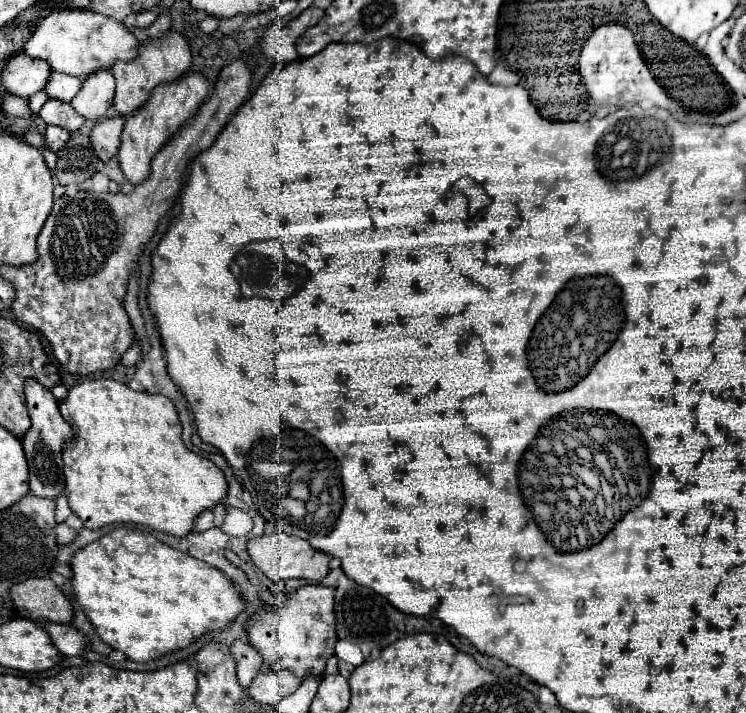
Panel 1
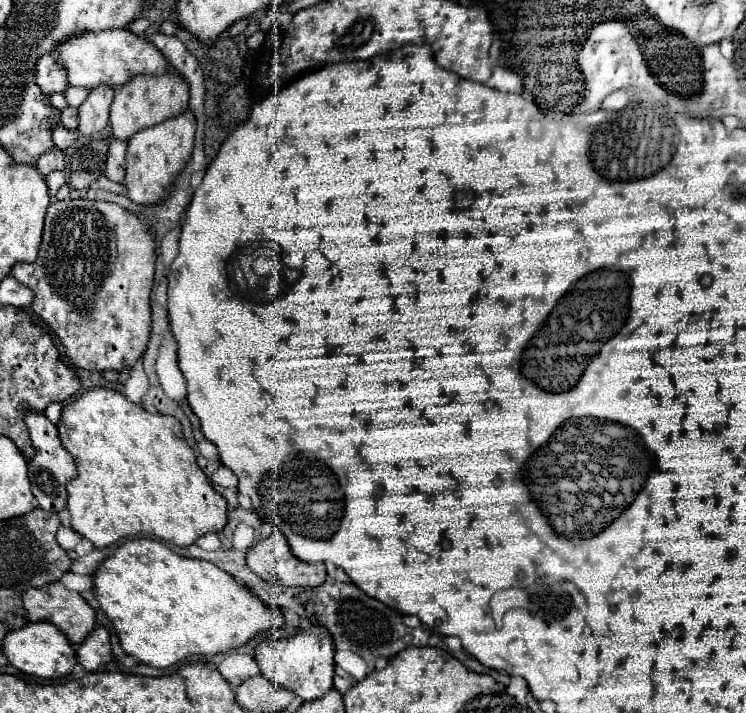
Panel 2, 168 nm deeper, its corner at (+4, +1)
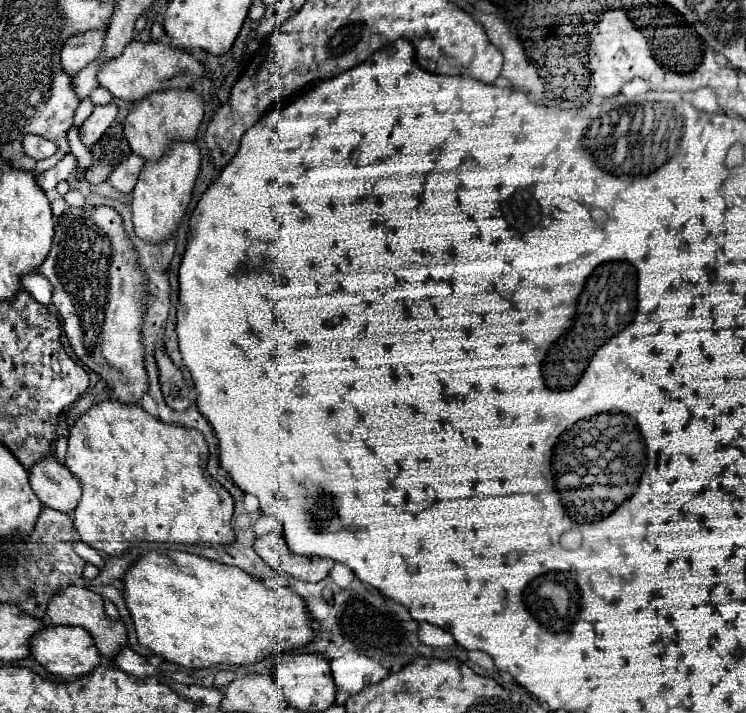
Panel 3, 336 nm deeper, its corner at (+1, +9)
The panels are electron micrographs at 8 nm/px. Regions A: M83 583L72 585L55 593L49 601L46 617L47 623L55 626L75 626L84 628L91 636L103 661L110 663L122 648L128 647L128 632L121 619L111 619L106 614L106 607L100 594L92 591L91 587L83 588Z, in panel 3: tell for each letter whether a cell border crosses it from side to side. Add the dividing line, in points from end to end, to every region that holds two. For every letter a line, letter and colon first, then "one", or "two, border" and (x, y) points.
A: one

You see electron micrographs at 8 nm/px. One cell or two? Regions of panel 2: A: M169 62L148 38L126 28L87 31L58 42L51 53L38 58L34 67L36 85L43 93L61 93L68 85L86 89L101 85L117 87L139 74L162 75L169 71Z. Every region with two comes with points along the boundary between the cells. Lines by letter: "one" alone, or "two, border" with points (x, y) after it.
A: two, border (51, 53), (65, 71), (69, 84)

